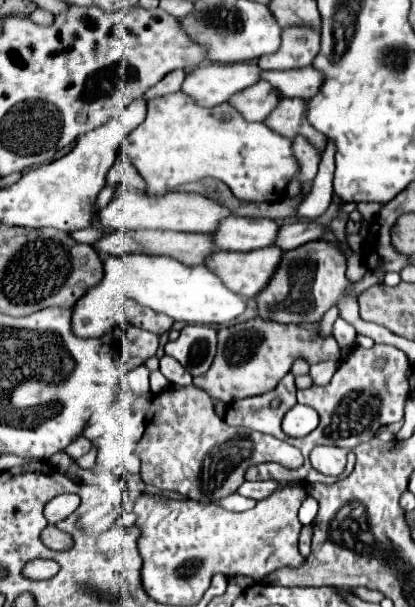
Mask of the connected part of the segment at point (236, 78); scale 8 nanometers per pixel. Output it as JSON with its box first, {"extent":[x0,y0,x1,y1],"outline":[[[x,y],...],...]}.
{"extent":[182,63,262,107],"outline":[[[208,63],[186,75],[182,91],[202,107],[214,107],[228,101],[236,91],[244,91],[260,81],[262,69],[254,63]]]}

